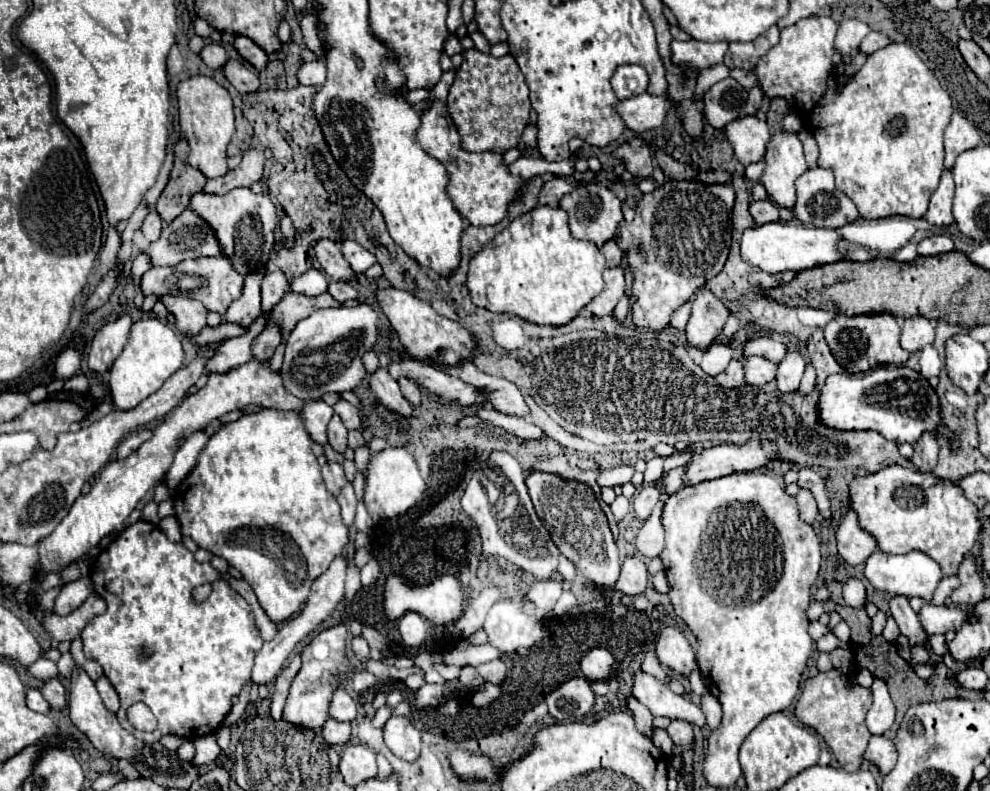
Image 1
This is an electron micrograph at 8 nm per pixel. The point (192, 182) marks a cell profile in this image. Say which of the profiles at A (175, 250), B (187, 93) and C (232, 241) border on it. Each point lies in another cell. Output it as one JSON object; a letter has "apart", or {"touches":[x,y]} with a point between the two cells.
{"A":{"touches":[176,217]},"B":{"touches":[189,163]},"C":{"touches":[193,195]}}

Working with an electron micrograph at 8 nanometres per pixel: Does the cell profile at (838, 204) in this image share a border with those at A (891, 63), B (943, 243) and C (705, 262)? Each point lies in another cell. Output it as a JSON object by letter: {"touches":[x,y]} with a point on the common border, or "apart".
{"A":{"touches":[840,189]},"B":"apart","C":"apart"}

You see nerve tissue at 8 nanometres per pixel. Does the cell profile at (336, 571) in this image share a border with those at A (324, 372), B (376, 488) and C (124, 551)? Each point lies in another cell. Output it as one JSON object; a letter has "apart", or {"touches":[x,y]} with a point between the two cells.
{"A":"apart","B":"apart","C":{"touches":[253,660]}}

